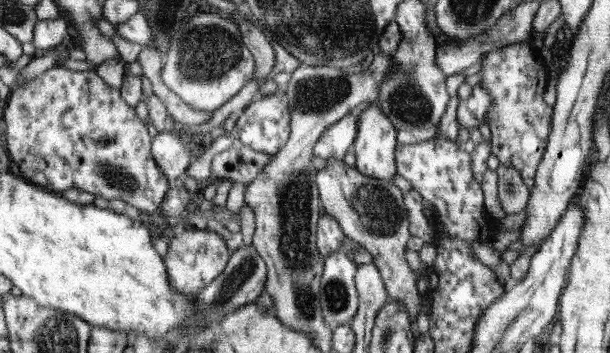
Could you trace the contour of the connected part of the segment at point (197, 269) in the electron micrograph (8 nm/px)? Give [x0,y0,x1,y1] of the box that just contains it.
[164,227,228,294]

